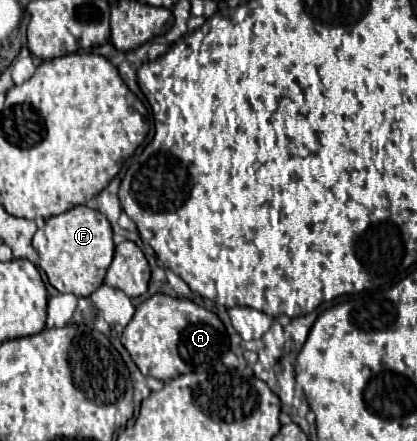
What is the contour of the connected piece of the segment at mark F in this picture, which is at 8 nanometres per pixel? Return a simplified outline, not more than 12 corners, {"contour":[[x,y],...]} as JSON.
{"contour":[[87,206],[33,238],[59,292],[91,296],[115,254],[109,220]]}

